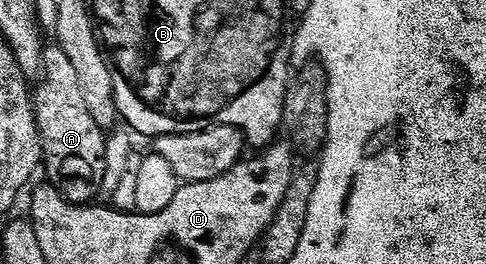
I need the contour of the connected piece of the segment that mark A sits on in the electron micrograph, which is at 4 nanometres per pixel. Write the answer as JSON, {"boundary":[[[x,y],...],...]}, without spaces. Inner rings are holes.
{"boundary":[[[60,45],[46,46],[39,60],[45,66],[45,76],[35,87],[35,114],[37,130],[41,132],[43,171],[67,201],[92,204],[101,195],[106,171],[106,132],[95,125],[95,117],[83,101],[83,89],[79,89],[79,77],[71,65],[71,57],[63,53]]]}

